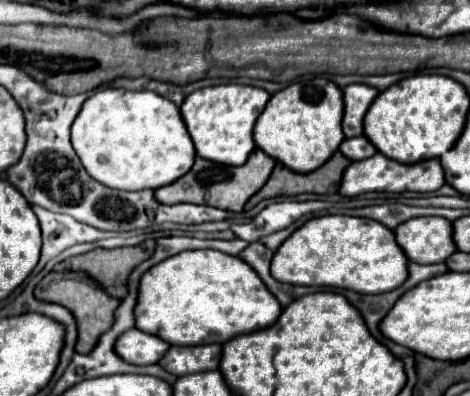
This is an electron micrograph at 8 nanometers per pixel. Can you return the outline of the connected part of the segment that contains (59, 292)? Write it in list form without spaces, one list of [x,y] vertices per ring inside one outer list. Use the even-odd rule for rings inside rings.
[[[51,271],[35,287],[35,297],[41,299],[41,301],[59,303],[59,305],[67,307],[75,315],[77,327],[79,327],[79,339],[77,339],[77,345],[75,345],[77,353],[91,353],[93,351],[93,347],[97,345],[99,337],[113,327],[115,309],[121,303],[119,299],[107,295],[99,283],[95,283],[91,277],[87,277],[85,273],[79,273],[79,271],[67,271],[67,273]]]

